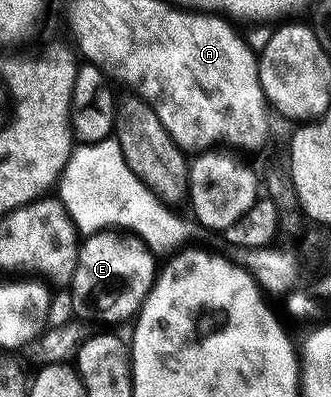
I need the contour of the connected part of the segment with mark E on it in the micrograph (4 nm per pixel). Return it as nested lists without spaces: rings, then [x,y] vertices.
[[[106,230],[88,233],[80,241],[75,262],[73,308],[85,322],[98,320],[101,326],[117,326],[120,320],[132,321],[159,271],[158,257],[131,232]]]

